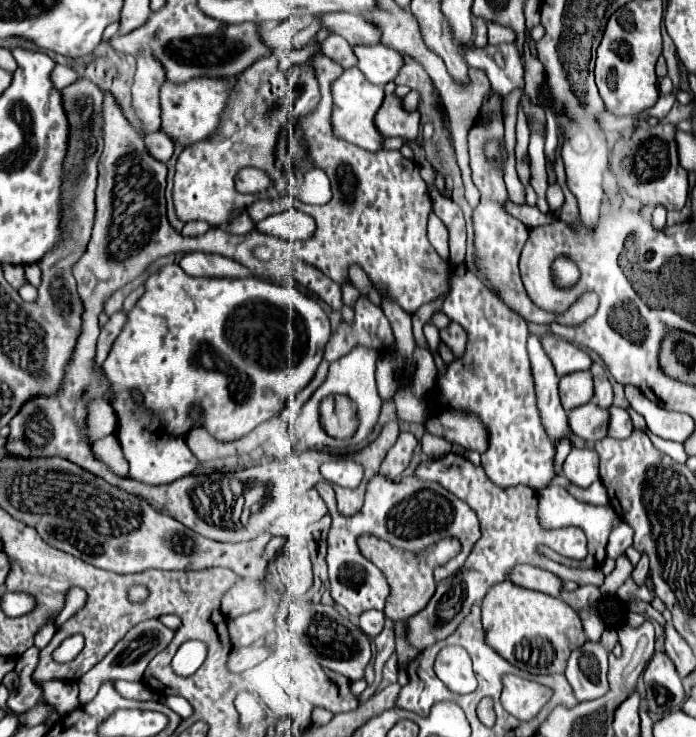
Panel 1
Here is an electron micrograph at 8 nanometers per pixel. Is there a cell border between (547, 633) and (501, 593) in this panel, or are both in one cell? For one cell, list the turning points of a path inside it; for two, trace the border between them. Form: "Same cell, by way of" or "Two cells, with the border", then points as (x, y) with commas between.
Same cell, by way of (521, 624)

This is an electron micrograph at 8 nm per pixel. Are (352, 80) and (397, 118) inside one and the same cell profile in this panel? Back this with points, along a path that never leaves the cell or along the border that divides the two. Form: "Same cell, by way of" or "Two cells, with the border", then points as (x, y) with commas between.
Two cells, with the border (385, 95), (382, 105), (379, 107), (374, 118), (374, 124), (378, 132), (385, 137)

